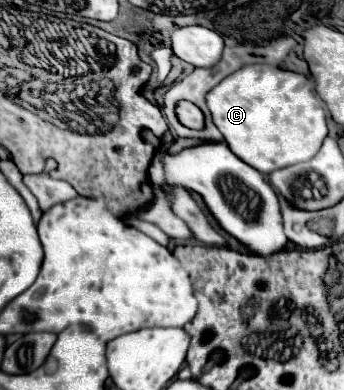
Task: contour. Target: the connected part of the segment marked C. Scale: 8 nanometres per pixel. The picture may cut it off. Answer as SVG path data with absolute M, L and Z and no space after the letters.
M269 64L243 66L241 70L227 76L221 84L217 84L207 94L207 104L213 114L215 126L225 136L231 152L259 172L269 174L277 168L287 168L287 166L311 160L327 136L323 100L313 90L311 80L305 78L303 74L281 70L277 66L269 66Z

